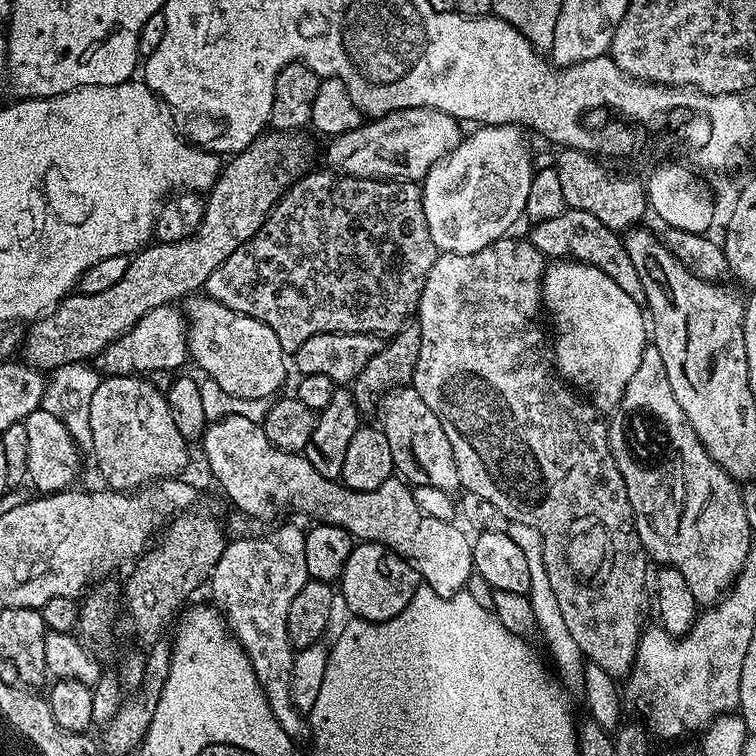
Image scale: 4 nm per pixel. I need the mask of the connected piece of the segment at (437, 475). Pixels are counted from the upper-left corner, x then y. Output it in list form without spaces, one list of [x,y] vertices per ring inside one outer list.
[[[405,386],[389,392],[379,405],[379,416],[379,427],[384,429],[386,442],[390,442],[390,454],[394,454],[394,469],[409,485],[438,486],[453,494],[461,491],[454,450],[450,450],[450,438],[446,438],[446,430],[442,430],[438,414],[422,402],[415,388]]]

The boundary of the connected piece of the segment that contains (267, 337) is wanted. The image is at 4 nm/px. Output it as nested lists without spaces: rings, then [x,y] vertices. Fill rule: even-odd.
[[[206,294],[187,297],[182,311],[188,325],[189,357],[207,379],[218,382],[218,386],[234,398],[268,400],[277,395],[275,392],[283,386],[288,368],[284,365],[286,353],[270,326],[238,314]]]

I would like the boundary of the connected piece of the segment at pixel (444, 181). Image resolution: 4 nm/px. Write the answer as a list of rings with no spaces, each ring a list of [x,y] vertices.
[[[485,124],[461,139],[460,145],[445,160],[429,170],[422,181],[422,206],[426,226],[437,253],[474,254],[490,242],[509,235],[524,216],[526,197],[530,195],[530,182],[534,171],[534,151],[528,145],[529,133],[518,124]]]

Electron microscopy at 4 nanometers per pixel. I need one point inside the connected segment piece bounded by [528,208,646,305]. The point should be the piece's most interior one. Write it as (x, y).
(577, 235)

